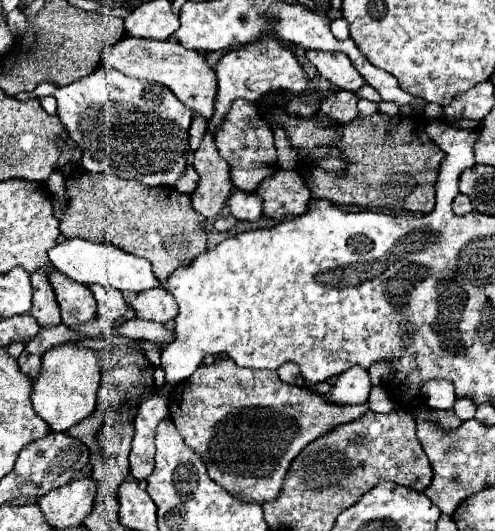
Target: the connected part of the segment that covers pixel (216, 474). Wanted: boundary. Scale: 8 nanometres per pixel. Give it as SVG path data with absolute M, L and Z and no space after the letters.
M216 358L214 364L210 364L210 366L200 366L188 380L180 382L180 384L172 390L172 394L168 396L168 408L170 408L170 418L172 418L172 422L176 424L178 432L182 434L184 442L186 442L194 452L198 452L198 454L202 456L202 462L204 462L204 466L208 468L210 478L212 478L214 482L218 482L222 488L226 488L228 492L232 492L234 496L238 496L238 498L242 498L242 500L256 500L259 504L278 498L278 494L280 494L280 490L282 490L282 480L284 480L284 476L286 476L286 472L288 472L292 460L302 452L302 448L304 448L308 442L316 440L318 436L326 434L330 428L334 428L334 426L338 426L338 424L346 424L346 422L352 422L352 420L360 418L360 416L368 410L368 406L364 406L364 408L332 408L332 406L328 404L328 400L324 400L324 396L320 396L320 394L316 394L316 392L312 392L312 390L308 390L308 388L298 388L298 386L290 386L290 384L280 382L276 370L242 368L242 366L238 366L238 364L236 364L234 360L230 360L230 358Z

